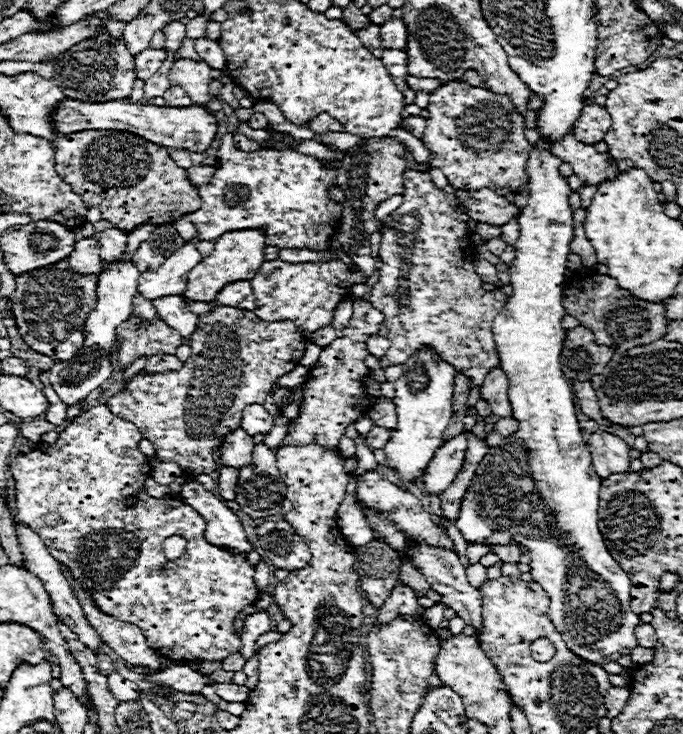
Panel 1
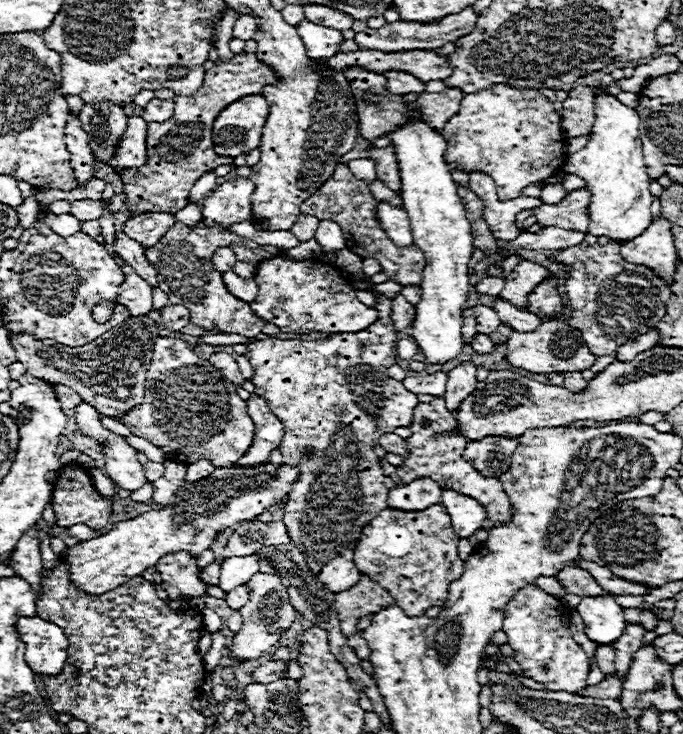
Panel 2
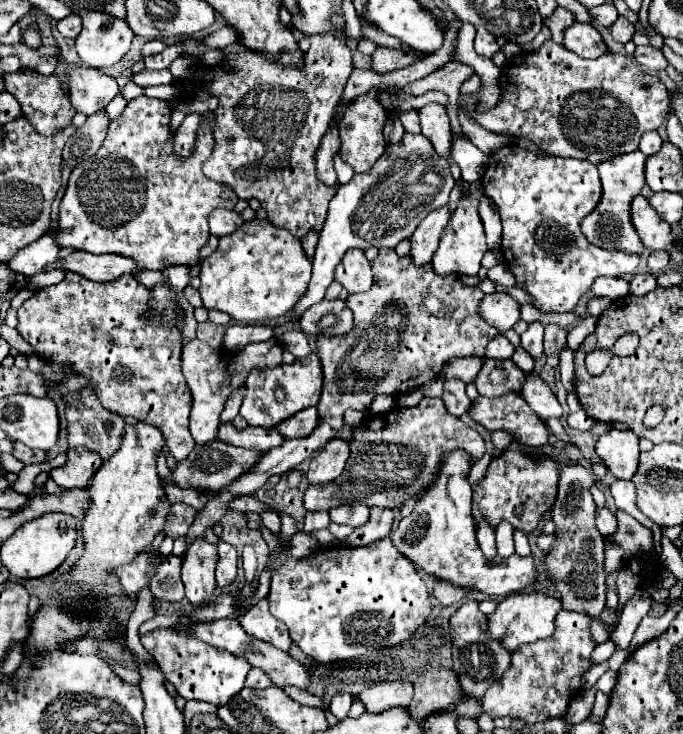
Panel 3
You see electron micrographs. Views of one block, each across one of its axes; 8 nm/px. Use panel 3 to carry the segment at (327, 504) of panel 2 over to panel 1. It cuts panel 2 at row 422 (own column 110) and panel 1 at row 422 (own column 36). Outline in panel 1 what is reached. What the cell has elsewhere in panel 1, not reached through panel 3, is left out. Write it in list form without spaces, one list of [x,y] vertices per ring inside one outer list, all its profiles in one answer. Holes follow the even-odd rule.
[[[366,336],[336,338],[320,352],[318,362],[310,366],[308,378],[302,384],[304,400],[300,404],[300,414],[290,422],[288,434],[278,446],[318,444],[328,450],[338,450],[338,442],[344,436],[346,428],[352,422],[356,422],[358,416],[364,416],[362,406],[372,406],[364,388],[364,378],[370,372],[364,360],[370,352],[366,348],[366,340],[356,340],[356,338],[366,338]]]

